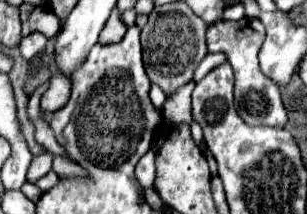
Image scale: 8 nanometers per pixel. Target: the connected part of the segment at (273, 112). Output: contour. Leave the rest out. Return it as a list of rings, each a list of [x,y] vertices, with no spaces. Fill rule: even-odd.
[[[240,19],[240,21],[218,21],[208,27],[206,33],[208,51],[224,53],[228,63],[234,69],[234,99],[238,115],[250,125],[268,125],[268,127],[284,127],[288,117],[280,99],[280,89],[262,75],[258,67],[258,51],[264,43],[264,25],[258,19]]]

